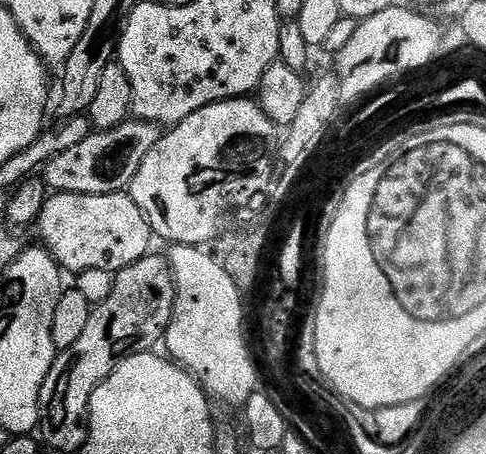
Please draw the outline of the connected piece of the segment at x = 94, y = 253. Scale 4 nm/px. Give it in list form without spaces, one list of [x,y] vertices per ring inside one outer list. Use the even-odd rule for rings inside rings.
[[[66,191],[50,194],[37,217],[35,229],[41,238],[38,240],[66,272],[101,269],[116,273],[127,269],[127,265],[135,265],[135,261],[151,251],[147,217],[125,191],[102,195],[80,195]]]

